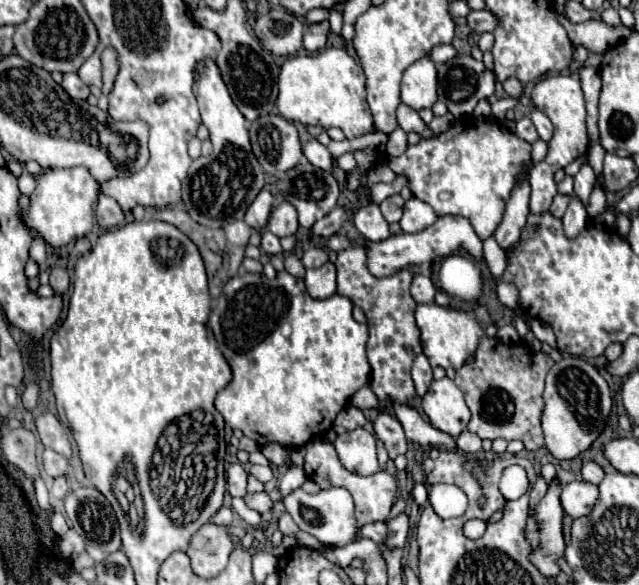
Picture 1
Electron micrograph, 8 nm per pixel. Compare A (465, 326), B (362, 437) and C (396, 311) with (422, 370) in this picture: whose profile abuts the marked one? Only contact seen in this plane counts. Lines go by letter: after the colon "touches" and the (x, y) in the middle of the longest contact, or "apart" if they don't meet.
A: touches (427, 359)
B: apart
C: touches (411, 375)

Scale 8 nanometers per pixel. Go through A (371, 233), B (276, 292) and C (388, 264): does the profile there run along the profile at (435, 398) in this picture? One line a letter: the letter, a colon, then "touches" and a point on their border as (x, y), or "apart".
A: apart
B: apart
C: apart

